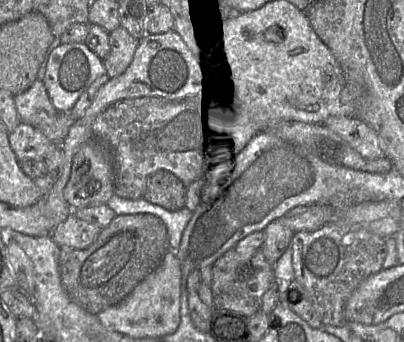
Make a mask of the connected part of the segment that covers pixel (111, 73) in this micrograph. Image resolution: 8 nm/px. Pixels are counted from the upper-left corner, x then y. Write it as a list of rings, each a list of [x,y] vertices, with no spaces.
[[[122,25],[109,33],[110,53],[103,60],[109,78],[123,74],[137,50],[140,40],[134,38]]]

